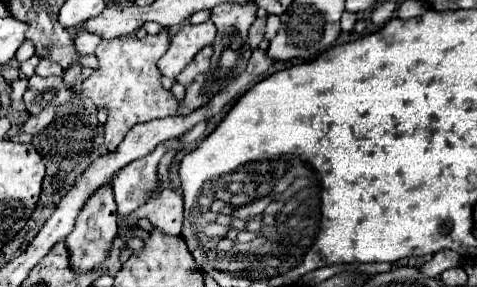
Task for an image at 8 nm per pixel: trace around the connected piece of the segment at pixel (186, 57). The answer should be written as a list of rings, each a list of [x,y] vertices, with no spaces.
[[[210,20],[204,24],[198,24],[198,26],[192,26],[192,24],[182,26],[172,36],[168,52],[160,58],[158,70],[164,76],[174,80],[186,68],[186,64],[196,56],[196,52],[200,52],[204,46],[212,44],[214,38],[216,38],[216,26]]]

